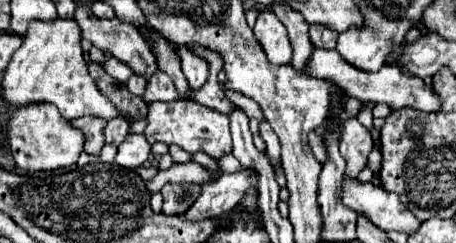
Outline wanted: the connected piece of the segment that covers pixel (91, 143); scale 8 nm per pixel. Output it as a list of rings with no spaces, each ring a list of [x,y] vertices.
[[[78,118],[74,122],[70,122],[74,128],[82,130],[84,132],[84,150],[88,154],[98,154],[100,148],[104,146],[104,126],[106,122],[102,122],[100,118]]]

